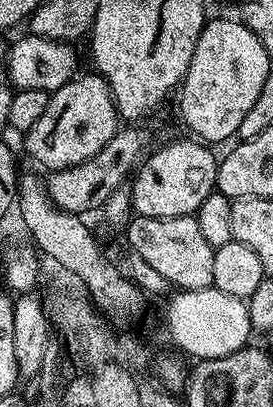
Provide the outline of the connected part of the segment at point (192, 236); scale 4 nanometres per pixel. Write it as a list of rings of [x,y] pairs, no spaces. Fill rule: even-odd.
[[[196,216],[138,217],[128,222],[129,245],[137,252],[137,261],[151,267],[167,279],[174,290],[212,289],[215,255],[211,243],[203,236]]]

